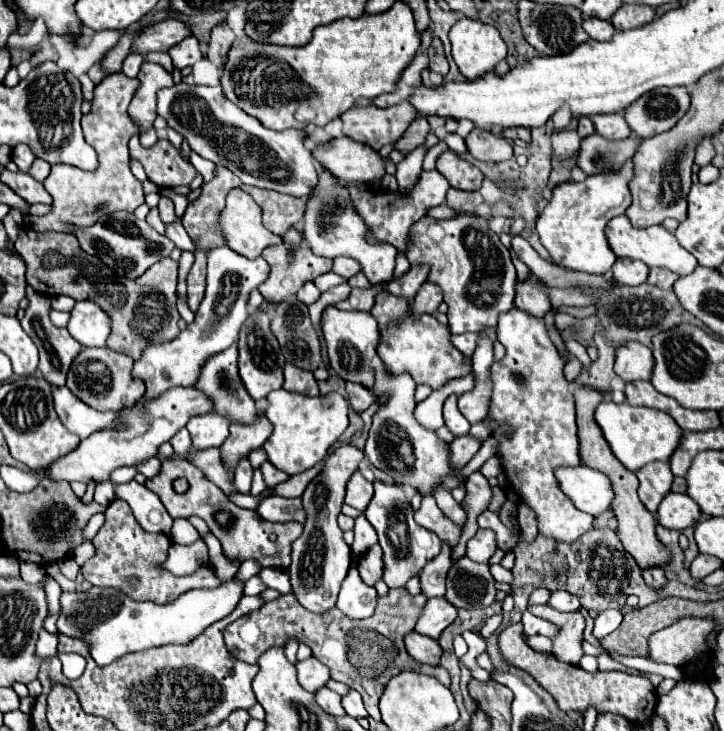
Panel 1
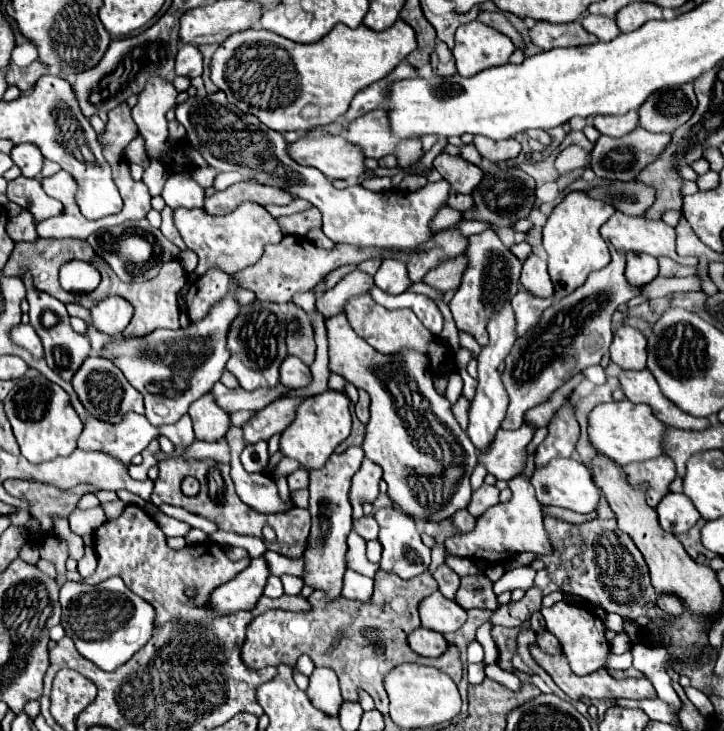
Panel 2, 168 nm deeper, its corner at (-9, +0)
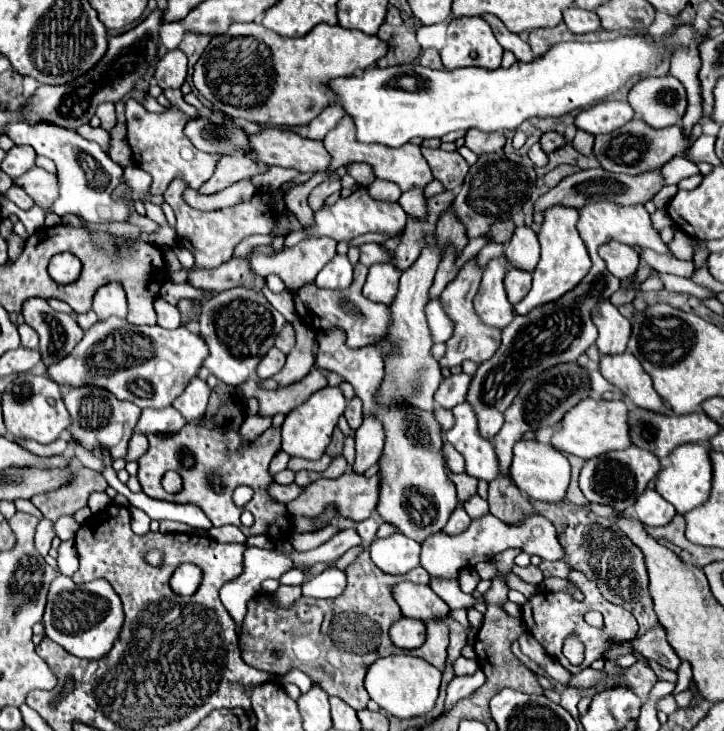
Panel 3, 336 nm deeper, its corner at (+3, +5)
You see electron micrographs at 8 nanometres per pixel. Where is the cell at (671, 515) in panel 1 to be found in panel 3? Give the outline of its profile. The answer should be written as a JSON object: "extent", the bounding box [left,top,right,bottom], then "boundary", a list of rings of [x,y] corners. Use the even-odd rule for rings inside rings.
{"extent":[636,490,676,526],"boundary":[[[646,490],[636,502],[636,518],[646,526],[664,526],[668,524],[676,510],[668,504],[656,490]]]}

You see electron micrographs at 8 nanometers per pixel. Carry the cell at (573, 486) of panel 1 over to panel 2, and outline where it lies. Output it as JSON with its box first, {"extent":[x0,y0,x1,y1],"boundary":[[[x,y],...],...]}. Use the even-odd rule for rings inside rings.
{"extent":[532,459,600,513],"boundary":[[[552,459],[546,467],[536,469],[532,479],[532,487],[536,489],[536,499],[542,505],[554,505],[554,507],[566,507],[576,513],[592,513],[598,509],[600,503],[600,489],[596,487],[588,467],[574,459]]]}

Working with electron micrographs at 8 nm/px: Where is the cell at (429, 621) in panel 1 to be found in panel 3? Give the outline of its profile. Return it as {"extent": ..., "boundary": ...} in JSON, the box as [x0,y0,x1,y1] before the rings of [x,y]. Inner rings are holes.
{"extent":[392,582,450,620],"boundary":[[[400,582],[392,586],[392,596],[400,606],[402,614],[416,620],[430,620],[430,618],[446,618],[450,608],[440,600],[428,584],[412,584]]]}

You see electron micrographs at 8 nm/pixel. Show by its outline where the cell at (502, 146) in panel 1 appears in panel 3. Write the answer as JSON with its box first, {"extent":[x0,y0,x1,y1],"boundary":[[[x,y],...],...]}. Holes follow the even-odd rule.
{"extent":[466,130,506,154],"boundary":[[[468,130],[466,132],[466,146],[474,154],[486,154],[486,152],[498,152],[506,144],[506,136],[502,132],[480,132],[480,130]]]}

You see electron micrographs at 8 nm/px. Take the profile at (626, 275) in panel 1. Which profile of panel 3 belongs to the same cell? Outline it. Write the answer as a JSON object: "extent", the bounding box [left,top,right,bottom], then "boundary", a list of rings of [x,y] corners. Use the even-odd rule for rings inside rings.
{"extent":[598,242,640,278],"boundary":[[[608,242],[598,248],[598,254],[606,262],[608,272],[612,272],[616,278],[628,278],[638,270],[640,256],[632,246],[620,242]]]}

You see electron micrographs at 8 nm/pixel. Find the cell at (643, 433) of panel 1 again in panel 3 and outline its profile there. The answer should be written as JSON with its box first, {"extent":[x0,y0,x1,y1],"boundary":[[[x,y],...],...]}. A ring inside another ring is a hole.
{"extent":[550,400,630,460],"boundary":[[[582,400],[562,418],[560,430],[554,432],[550,444],[566,454],[580,456],[584,460],[600,456],[610,450],[620,450],[630,446],[628,436],[628,408],[622,400]]]}

